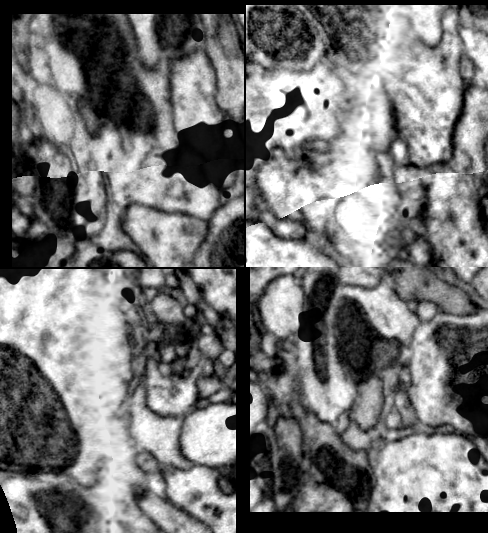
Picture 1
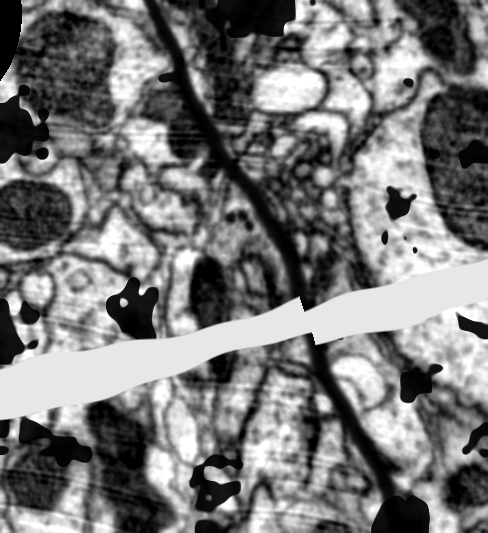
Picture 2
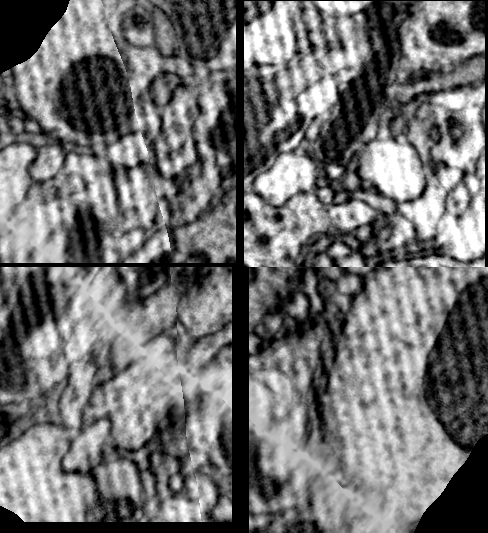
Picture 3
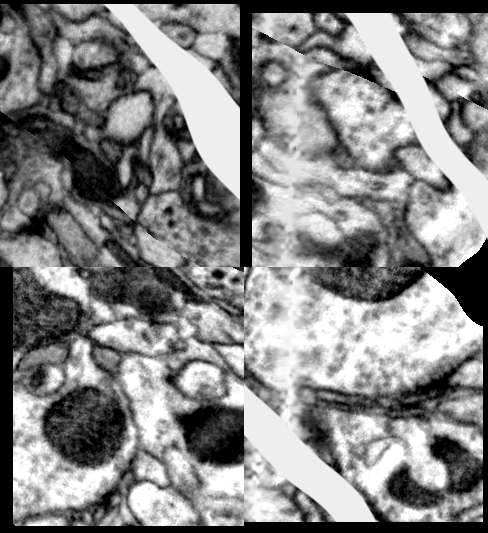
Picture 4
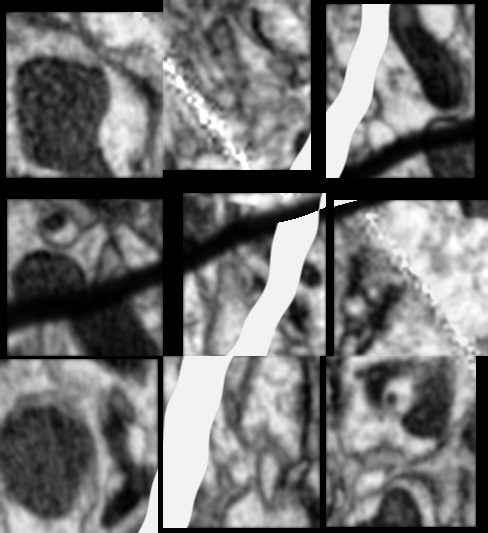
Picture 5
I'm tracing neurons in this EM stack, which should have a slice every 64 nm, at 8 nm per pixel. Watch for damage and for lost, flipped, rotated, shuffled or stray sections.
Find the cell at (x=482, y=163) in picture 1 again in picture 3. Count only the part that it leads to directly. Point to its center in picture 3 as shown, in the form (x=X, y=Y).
(x=138, y=322)

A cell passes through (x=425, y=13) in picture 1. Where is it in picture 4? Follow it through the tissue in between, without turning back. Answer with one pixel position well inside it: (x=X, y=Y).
(x=415, y=157)

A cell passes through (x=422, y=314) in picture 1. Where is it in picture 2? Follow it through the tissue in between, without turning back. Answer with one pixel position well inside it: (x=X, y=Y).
(x=106, y=141)

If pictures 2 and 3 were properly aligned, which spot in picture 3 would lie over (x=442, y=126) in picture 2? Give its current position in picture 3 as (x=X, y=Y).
(x=483, y=299)

